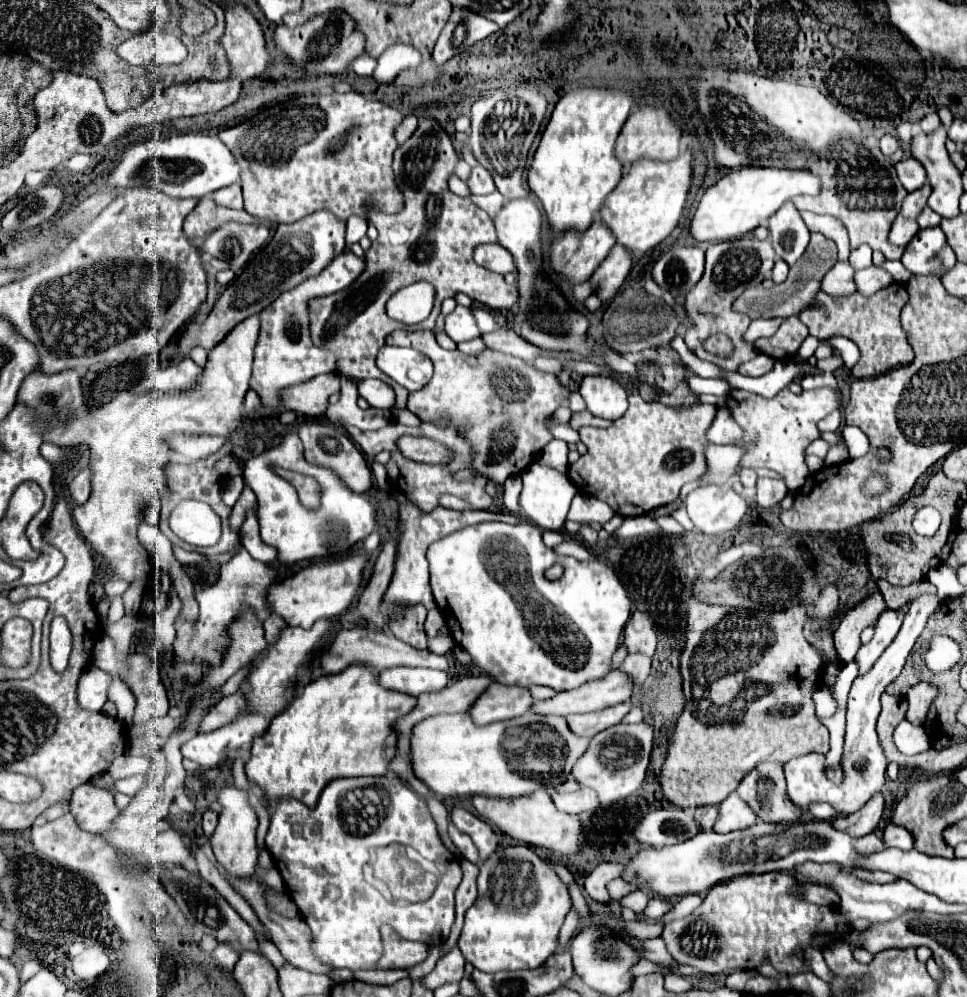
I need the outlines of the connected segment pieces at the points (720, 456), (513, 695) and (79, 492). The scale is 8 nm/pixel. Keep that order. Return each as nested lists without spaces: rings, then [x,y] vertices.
[[[709,443],[705,447],[705,461],[707,461],[707,471],[703,473],[701,481],[697,481],[695,485],[687,485],[681,489],[681,497],[685,497],[687,492],[701,483],[715,483],[715,485],[723,485],[729,481],[729,477],[735,473],[739,461],[741,461],[743,451],[739,447],[727,447],[727,445],[715,445]]]
[[[493,681],[471,705],[469,715],[475,725],[487,725],[493,721],[505,721],[521,717],[533,703],[531,693],[519,685],[501,685]]]
[[[83,469],[75,479],[73,483],[69,485],[69,491],[71,491],[71,499],[81,505],[89,499],[89,493],[91,493],[91,473],[89,469]]]

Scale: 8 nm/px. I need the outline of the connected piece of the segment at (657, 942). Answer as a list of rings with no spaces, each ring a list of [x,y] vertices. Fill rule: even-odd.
[[[655,937],[655,939],[643,939],[643,947],[641,947],[641,957],[645,957],[645,959],[649,959],[649,961],[653,961],[653,963],[659,963],[659,965],[663,965],[663,967],[675,967],[677,969],[677,965],[671,961],[671,955],[667,953],[667,949],[665,949],[665,943],[663,943],[663,939],[661,937]]]

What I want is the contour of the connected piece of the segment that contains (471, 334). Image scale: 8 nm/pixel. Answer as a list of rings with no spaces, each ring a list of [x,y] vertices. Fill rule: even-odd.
[[[457,305],[453,313],[449,313],[445,317],[445,333],[455,341],[455,343],[461,343],[461,341],[469,341],[469,339],[475,339],[479,337],[479,329],[477,329],[477,323],[471,315],[471,309],[467,307],[461,307]]]

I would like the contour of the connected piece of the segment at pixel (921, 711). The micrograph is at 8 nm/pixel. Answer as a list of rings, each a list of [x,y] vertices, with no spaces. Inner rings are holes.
[[[917,683],[909,689],[907,693],[907,701],[909,701],[909,709],[907,709],[907,721],[913,725],[923,725],[927,709],[931,705],[931,701],[937,697],[937,687],[931,683]]]

